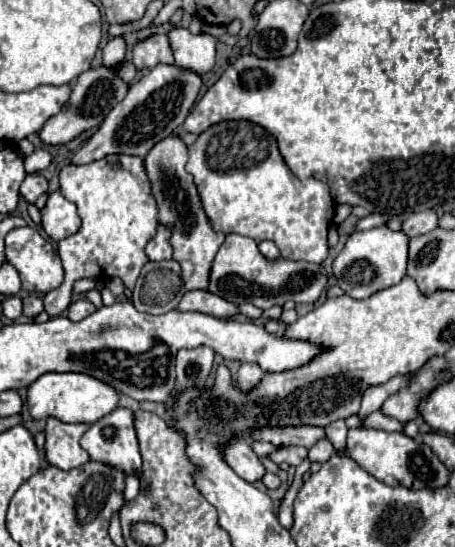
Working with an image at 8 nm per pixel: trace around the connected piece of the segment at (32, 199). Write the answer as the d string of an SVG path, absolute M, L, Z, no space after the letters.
M29 173L21 183L21 196L29 203L35 203L39 195L47 193L47 179L41 173Z

